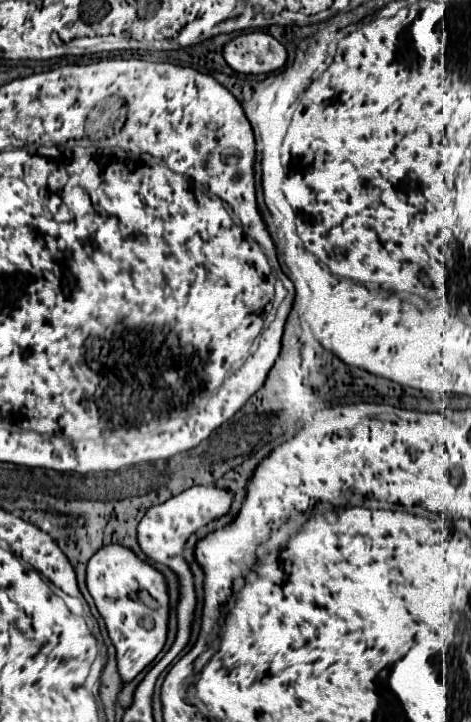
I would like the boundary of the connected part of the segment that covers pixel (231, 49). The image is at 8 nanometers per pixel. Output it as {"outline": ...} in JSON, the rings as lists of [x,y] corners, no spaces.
{"outline":[[[247,32],[223,46],[225,62],[241,74],[267,74],[287,60],[285,48],[265,32]]]}

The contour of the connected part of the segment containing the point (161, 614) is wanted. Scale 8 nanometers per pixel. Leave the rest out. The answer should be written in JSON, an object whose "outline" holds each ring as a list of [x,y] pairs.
{"outline":[[[109,544],[87,566],[87,588],[105,622],[117,650],[117,666],[123,682],[131,682],[161,652],[167,638],[167,588],[163,576],[139,560],[129,548]]]}

